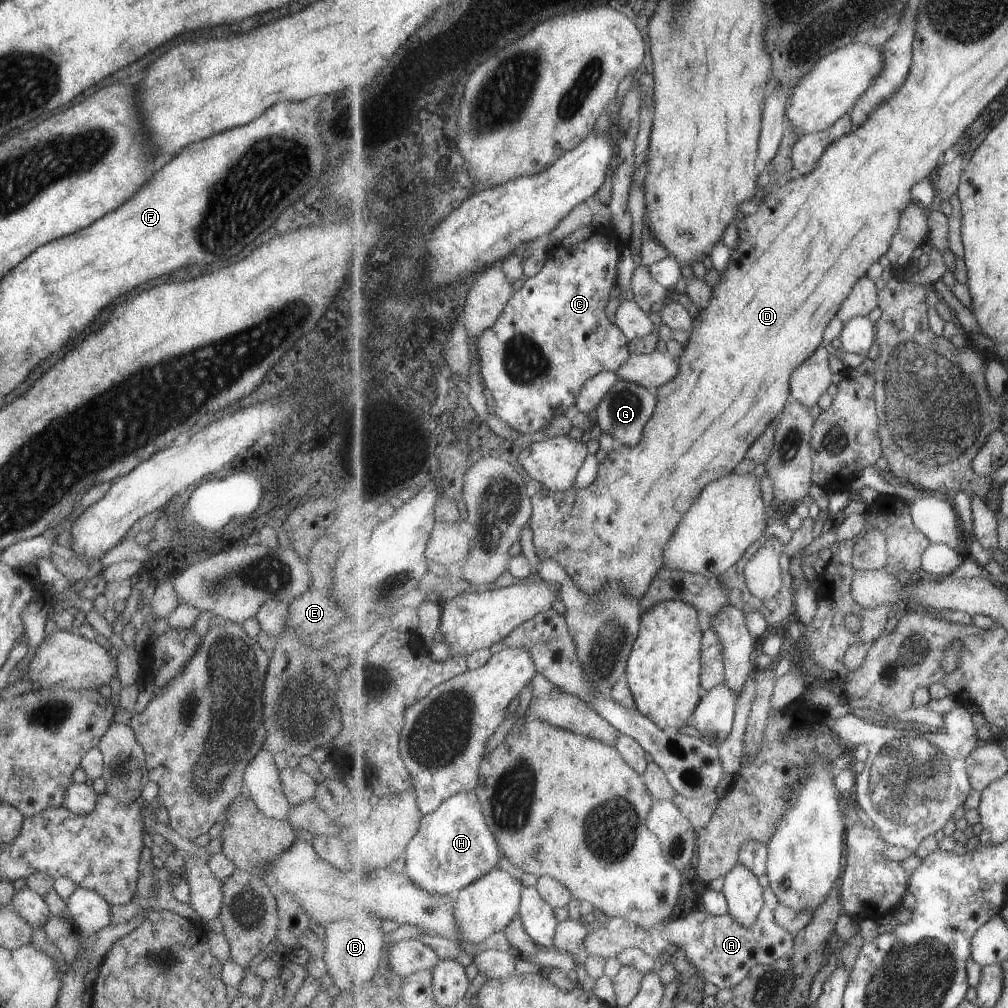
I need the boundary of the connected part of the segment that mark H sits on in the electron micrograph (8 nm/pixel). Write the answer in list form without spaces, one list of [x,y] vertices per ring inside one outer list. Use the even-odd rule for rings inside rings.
[[[473,791],[458,792],[444,800],[436,811],[424,815],[419,832],[411,839],[404,856],[406,860],[406,868],[403,868],[405,874],[414,880],[418,887],[436,895],[455,895],[461,889],[487,875],[495,867],[508,866],[504,853],[500,849],[500,842],[496,839],[495,833],[485,818],[480,798]]]

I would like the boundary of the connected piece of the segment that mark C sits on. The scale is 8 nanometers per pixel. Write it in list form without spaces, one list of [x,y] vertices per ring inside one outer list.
[[[596,230],[588,239],[580,243],[575,243],[568,247],[561,245],[548,249],[547,257],[541,270],[536,275],[526,278],[523,286],[507,303],[497,324],[485,330],[480,336],[477,343],[477,350],[480,355],[480,372],[484,386],[490,390],[496,402],[493,412],[519,433],[531,433],[532,435],[540,436],[540,431],[548,427],[548,424],[552,423],[552,420],[556,419],[557,415],[564,415],[573,404],[576,406],[581,389],[589,379],[592,379],[601,371],[613,371],[616,373],[617,369],[621,367],[623,363],[627,362],[631,354],[629,337],[625,336],[625,333],[617,324],[613,324],[613,322],[607,318],[607,312],[605,312],[605,308],[607,308],[607,304],[609,304],[609,296],[611,296],[611,292],[613,292],[613,288],[617,286],[617,280],[619,280],[619,278],[617,278],[617,276],[619,276],[619,258],[621,258],[619,246],[611,240],[611,236],[609,236],[607,232],[597,232]]]

